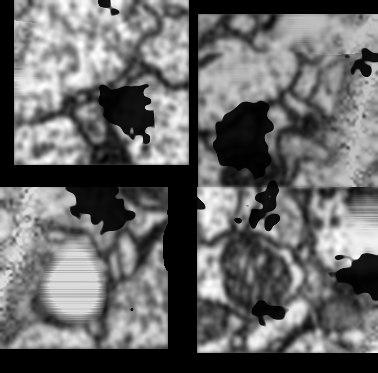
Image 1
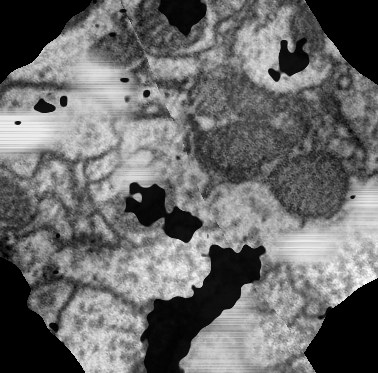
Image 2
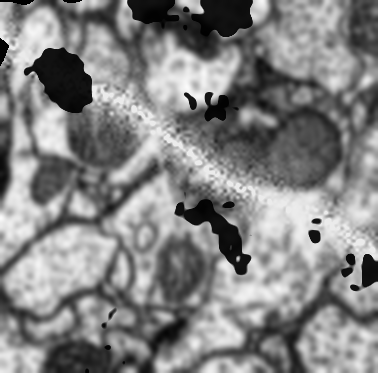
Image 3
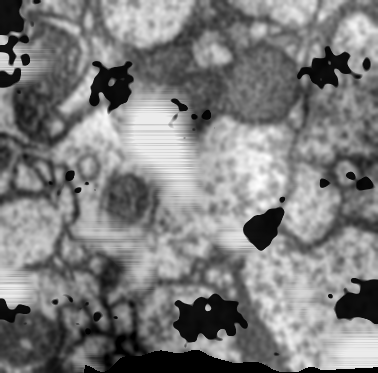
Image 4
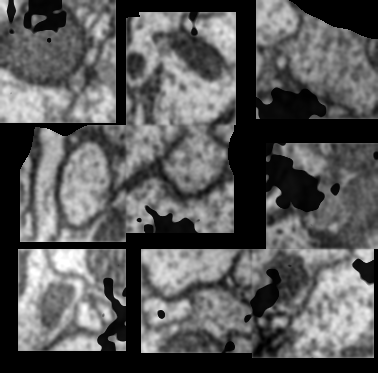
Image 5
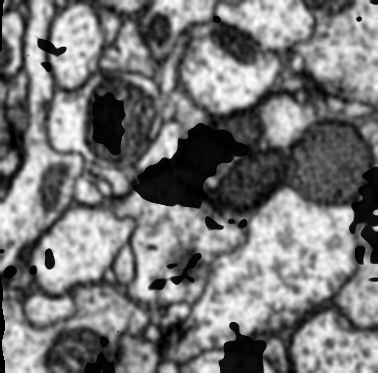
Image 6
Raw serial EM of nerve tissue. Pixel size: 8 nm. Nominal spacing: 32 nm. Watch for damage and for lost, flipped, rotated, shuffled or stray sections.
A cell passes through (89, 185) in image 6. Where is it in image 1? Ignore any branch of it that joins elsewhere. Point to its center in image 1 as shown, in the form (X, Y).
(243, 24)

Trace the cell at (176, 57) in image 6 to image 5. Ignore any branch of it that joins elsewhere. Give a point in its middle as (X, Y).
(139, 119)

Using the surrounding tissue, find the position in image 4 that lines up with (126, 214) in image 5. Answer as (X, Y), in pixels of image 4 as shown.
(249, 274)

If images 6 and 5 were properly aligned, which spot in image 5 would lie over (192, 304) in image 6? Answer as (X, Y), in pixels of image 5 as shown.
(290, 317)

